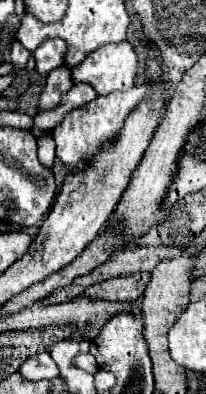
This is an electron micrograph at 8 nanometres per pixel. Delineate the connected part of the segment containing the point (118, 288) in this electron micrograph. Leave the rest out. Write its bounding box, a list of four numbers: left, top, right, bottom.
[84,274,150,302]

